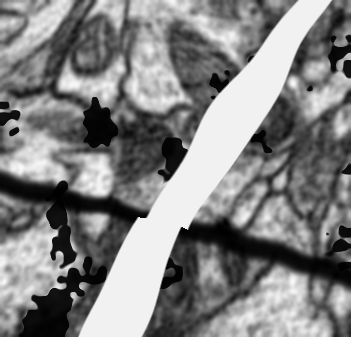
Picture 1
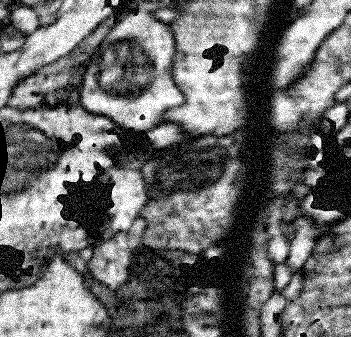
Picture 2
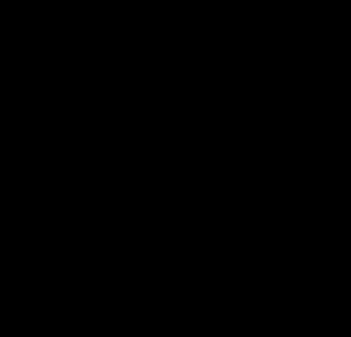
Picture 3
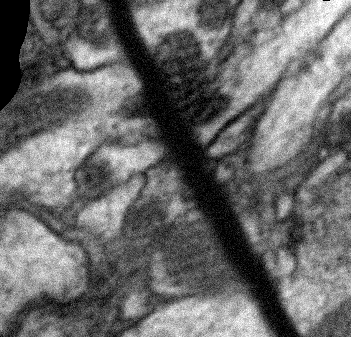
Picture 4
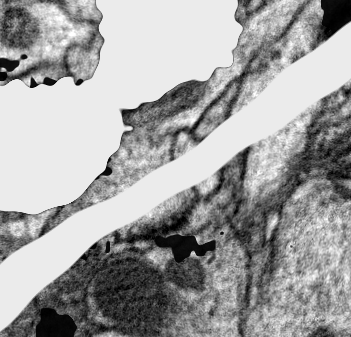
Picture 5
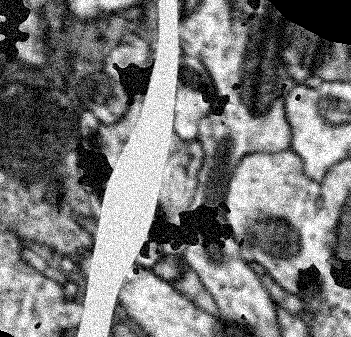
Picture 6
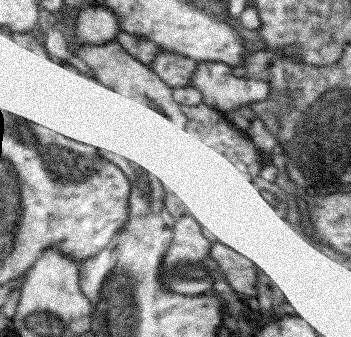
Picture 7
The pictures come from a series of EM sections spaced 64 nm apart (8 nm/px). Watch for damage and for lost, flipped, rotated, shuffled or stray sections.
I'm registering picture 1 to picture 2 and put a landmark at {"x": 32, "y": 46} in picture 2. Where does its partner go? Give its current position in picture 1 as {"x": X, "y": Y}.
{"x": 23, "y": 27}

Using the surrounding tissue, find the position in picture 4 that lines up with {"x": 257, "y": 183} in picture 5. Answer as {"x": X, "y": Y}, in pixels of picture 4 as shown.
{"x": 266, "y": 165}

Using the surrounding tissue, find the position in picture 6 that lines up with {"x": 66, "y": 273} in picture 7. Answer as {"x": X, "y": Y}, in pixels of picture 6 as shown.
{"x": 305, "y": 143}

